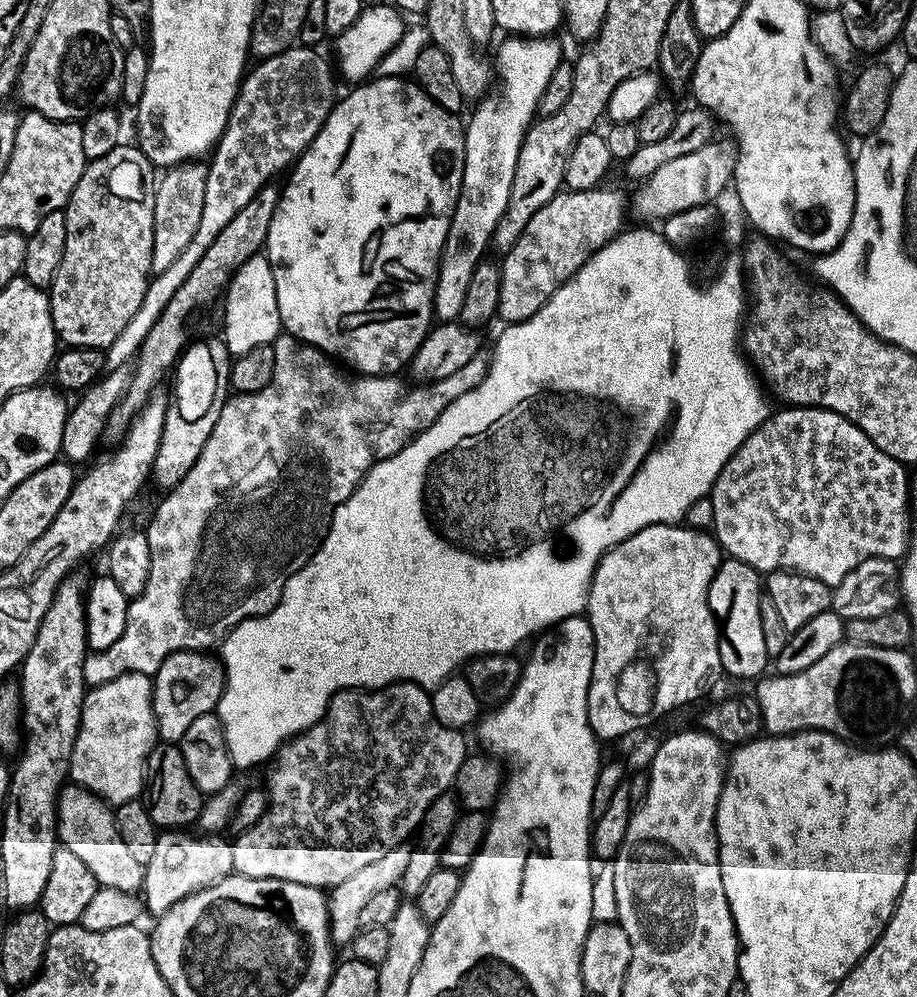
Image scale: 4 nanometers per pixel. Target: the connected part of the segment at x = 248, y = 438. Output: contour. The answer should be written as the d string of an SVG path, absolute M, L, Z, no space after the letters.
M281 334L272 341L271 346L274 350L274 378L270 378L270 386L266 386L266 390L258 390L258 394L229 395L222 406L222 414L218 414L218 422L214 422L210 438L206 438L206 446L202 446L202 454L198 454L198 462L194 462L194 466L190 466L190 474L186 474L186 478L182 478L182 482L178 482L178 486L165 495L168 497L157 506L152 521L146 525L150 542L150 578L146 578L146 590L142 590L140 596L129 599L126 630L122 630L122 638L118 638L114 646L106 646L106 650L101 652L89 651L84 659L85 685L97 688L127 672L153 677L162 666L162 662L170 658L170 654L185 650L211 649L211 644L219 645L224 637L244 620L251 616L265 616L267 612L274 610L274 606L278 606L280 601L280 592L285 582L295 572L302 570L302 566L306 566L308 559L320 549L320 543L324 541L324 535L328 532L328 525L332 523L334 510L342 502L346 502L350 494L356 492L356 487L364 481L368 471L379 460L398 455L416 435L425 432L438 419L442 410L450 406L450 402L458 402L462 394L470 394L470 390L474 390L474 386L478 386L478 382L482 382L482 378L488 372L489 357L481 354L470 358L466 366L460 367L447 378L417 383L412 386L416 388L400 396L400 384L396 378L360 374L355 377L357 380L351 380L335 368L337 365L325 353L312 344L304 343L297 336Z

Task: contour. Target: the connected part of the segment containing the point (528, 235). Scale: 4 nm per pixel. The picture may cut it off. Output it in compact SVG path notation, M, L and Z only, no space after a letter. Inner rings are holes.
M597 186L590 192L561 190L526 222L518 242L499 261L499 319L508 324L529 320L594 253L620 235L625 227L626 196L624 200L622 193L608 187Z

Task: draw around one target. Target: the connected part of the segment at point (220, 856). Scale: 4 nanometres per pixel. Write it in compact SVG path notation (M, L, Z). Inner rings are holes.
M164 830L157 835L156 845L154 846L154 855L150 862L144 865L144 886L142 889L142 904L145 909L153 912L153 917L159 916L175 904L182 902L184 898L214 886L222 882L234 872L234 854L232 845L226 839L219 840L221 837L216 834L199 834L200 836L191 836L188 830Z

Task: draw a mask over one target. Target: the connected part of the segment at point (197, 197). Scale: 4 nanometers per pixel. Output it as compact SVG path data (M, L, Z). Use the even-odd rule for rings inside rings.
M185 162L167 169L157 179L154 194L153 273L167 270L178 259L178 254L182 254L182 250L190 246L194 230L198 230L198 222L202 222L202 198L206 198L207 173L207 163Z

